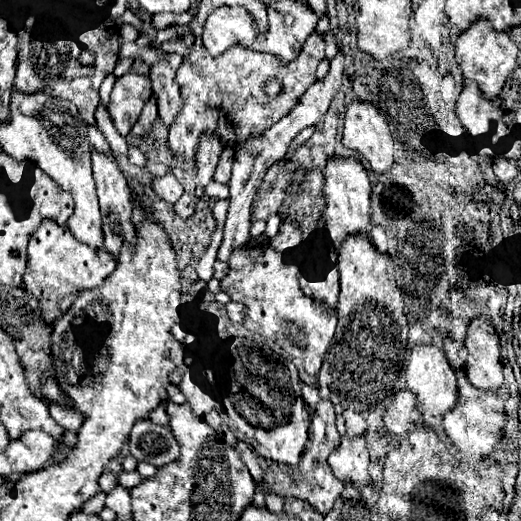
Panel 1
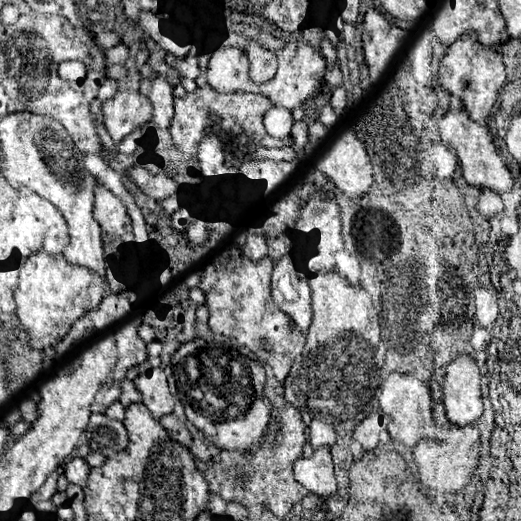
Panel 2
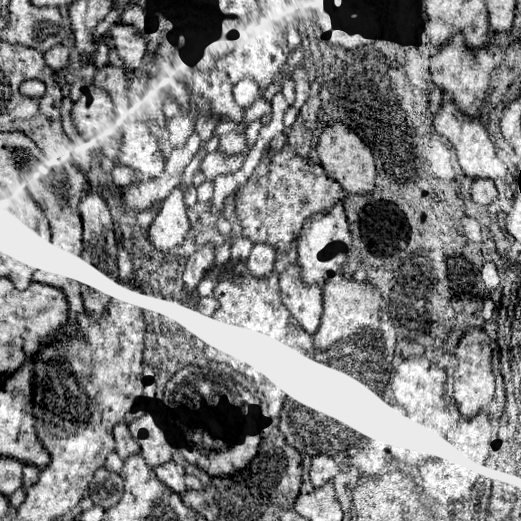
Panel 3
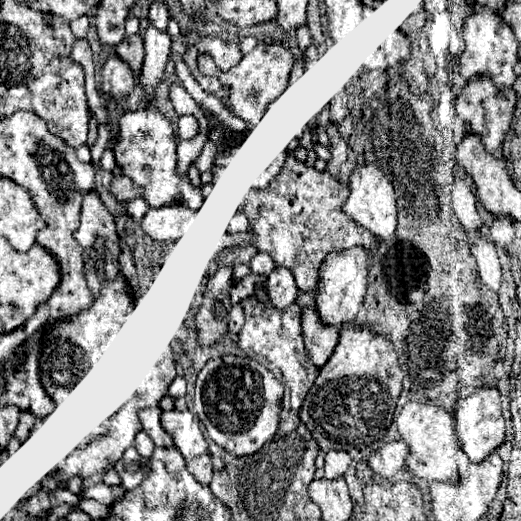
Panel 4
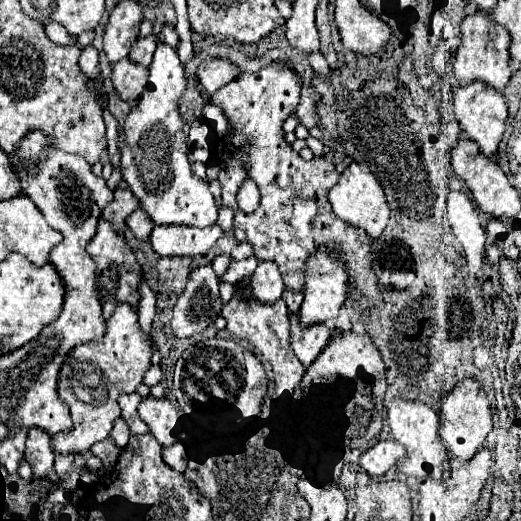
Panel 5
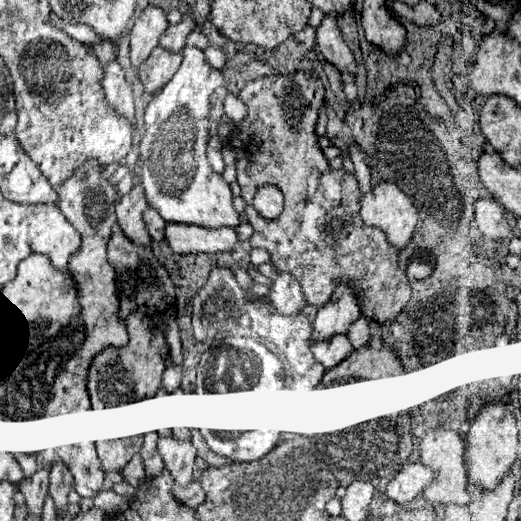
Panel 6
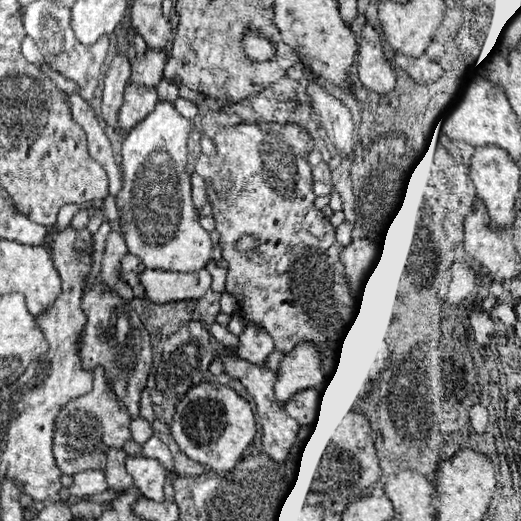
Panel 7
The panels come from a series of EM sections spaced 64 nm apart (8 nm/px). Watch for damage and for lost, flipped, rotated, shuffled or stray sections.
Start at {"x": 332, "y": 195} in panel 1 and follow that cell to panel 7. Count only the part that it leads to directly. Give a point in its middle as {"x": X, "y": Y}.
{"x": 301, "y": 372}

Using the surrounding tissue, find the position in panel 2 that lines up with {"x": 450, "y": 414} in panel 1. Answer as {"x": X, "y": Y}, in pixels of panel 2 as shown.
{"x": 421, "y": 436}

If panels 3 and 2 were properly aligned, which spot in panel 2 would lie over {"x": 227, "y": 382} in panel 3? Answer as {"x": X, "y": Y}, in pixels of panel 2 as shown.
{"x": 232, "y": 351}

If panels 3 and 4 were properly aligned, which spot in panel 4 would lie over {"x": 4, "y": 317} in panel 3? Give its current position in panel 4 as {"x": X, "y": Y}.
{"x": 2, "y": 276}

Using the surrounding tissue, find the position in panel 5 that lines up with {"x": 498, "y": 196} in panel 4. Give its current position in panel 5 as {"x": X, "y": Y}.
{"x": 494, "y": 193}

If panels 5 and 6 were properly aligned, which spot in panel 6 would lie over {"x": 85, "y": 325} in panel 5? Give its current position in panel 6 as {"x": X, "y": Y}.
{"x": 108, "y": 318}

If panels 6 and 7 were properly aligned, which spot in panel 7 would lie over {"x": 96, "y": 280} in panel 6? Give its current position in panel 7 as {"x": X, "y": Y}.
{"x": 70, "y": 320}

